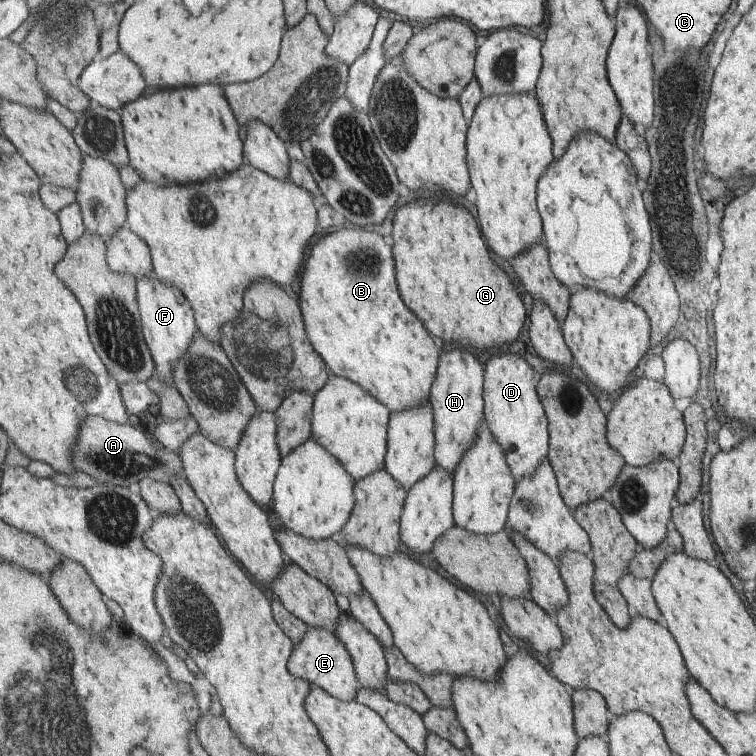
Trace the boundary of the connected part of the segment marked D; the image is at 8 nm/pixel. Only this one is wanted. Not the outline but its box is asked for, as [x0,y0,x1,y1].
[484,351,550,480]

